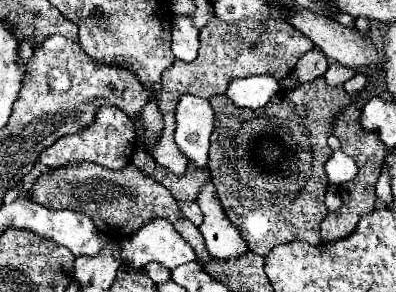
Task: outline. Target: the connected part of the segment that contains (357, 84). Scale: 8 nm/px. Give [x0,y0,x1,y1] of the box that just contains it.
[344,74,368,94]

